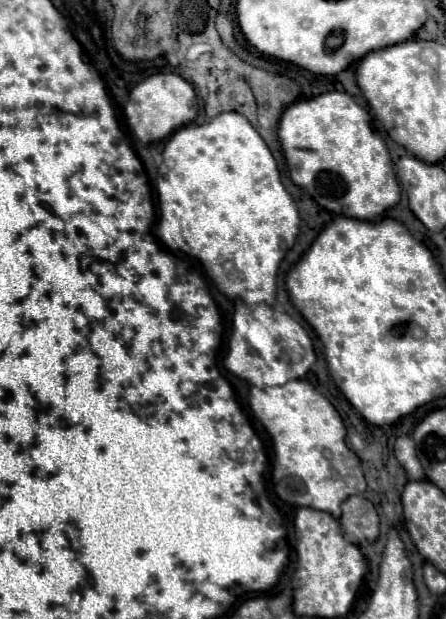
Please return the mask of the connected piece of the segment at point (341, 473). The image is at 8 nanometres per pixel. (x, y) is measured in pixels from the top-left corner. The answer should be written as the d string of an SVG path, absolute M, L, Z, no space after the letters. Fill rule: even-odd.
M291 379L273 387L251 387L249 405L273 437L275 469L271 481L275 493L285 503L327 511L339 519L341 503L351 495L363 493L367 483L357 453L345 445L347 429L337 409L305 379ZM293 483L297 489L291 487Z

